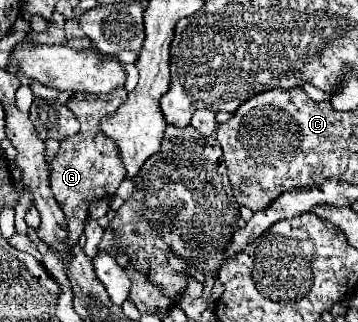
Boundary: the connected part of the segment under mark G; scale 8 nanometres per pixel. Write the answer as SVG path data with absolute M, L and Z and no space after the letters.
M119 87L107 95L81 93L81 95L69 97L69 101L67 101L67 107L81 123L81 131L77 135L61 141L61 149L51 163L51 191L65 213L67 241L71 241L73 247L77 245L77 241L85 229L85 227L81 227L81 223L85 223L89 217L91 201L115 195L117 187L125 179L123 161L119 161L119 149L115 149L115 141L111 141L111 137L103 137L103 131L99 129L99 121L103 117L111 115L125 99L127 99L127 89Z

